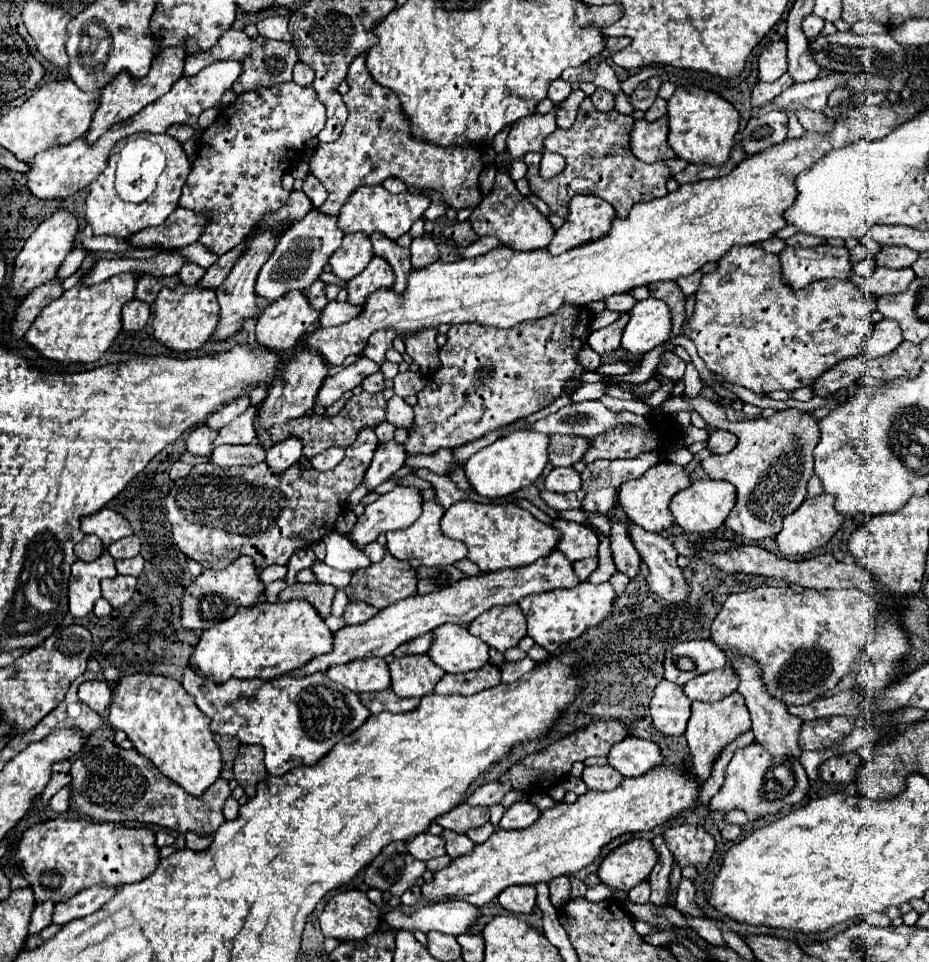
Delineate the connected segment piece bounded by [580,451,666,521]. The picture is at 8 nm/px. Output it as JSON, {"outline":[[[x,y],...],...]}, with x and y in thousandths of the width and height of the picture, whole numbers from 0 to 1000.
{"outline":[[[706,469],[706,471],[691,471],[691,475],[685,475],[685,477],[644,477],[644,479],[637,479],[637,481],[631,481],[629,490],[624,492],[626,496],[626,510],[631,510],[631,517],[629,517],[629,525],[626,525],[626,531],[635,533],[635,535],[650,535],[659,542],[659,533],[661,533],[661,527],[665,523],[665,508],[672,500],[676,498],[685,498],[685,496],[691,496],[702,483],[706,483],[708,479],[713,479],[717,475],[715,469]]]}

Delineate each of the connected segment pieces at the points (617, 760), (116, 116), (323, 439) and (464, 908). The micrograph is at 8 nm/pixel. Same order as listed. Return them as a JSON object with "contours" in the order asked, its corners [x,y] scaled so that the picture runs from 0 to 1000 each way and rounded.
{"contours":[[[[676,766],[657,779],[654,791],[672,808],[687,808],[713,795],[713,783],[704,770]]],[[[183,49],[183,51],[179,51],[179,53],[174,53],[172,57],[166,59],[164,70],[161,70],[161,74],[159,74],[159,78],[155,82],[146,84],[138,76],[129,76],[118,88],[114,88],[110,93],[110,99],[108,99],[108,109],[105,109],[101,122],[99,122],[99,130],[97,130],[95,138],[93,138],[95,151],[103,149],[103,144],[110,142],[121,130],[140,124],[142,120],[146,120],[149,115],[153,115],[157,109],[161,109],[164,105],[168,105],[177,97],[181,97],[183,90],[196,80],[198,61],[200,61],[200,55],[198,55],[196,49]]],[[[390,406],[388,411],[379,411],[370,425],[362,431],[362,433],[349,433],[349,431],[327,431],[323,433],[323,438],[310,438],[310,442],[297,442],[295,446],[280,446],[280,438],[276,436],[276,452],[278,452],[278,460],[284,467],[291,467],[293,463],[297,463],[299,458],[306,458],[310,454],[321,454],[327,460],[327,475],[336,477],[338,473],[355,467],[355,465],[368,465],[372,467],[375,463],[379,463],[379,458],[383,458],[383,450],[388,450],[388,446],[398,444],[403,446],[407,440],[411,440],[416,436],[416,415],[411,409],[394,409]]],[[[478,937],[469,941],[459,941],[443,951],[435,951],[431,945],[424,945],[413,953],[413,959],[422,966],[497,972],[512,962],[512,953],[517,953],[517,947],[510,941],[502,937]]]]}

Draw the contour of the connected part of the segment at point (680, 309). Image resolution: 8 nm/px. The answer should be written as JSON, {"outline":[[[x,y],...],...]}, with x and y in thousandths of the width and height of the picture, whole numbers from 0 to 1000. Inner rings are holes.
{"outline":[[[728,292],[702,294],[702,296],[698,296],[698,302],[700,302],[700,309],[713,311],[721,317],[723,338],[726,338],[723,340],[723,350],[728,350],[734,342],[734,336],[736,336],[736,315],[738,315],[736,305],[732,305],[732,298],[728,296]]]}

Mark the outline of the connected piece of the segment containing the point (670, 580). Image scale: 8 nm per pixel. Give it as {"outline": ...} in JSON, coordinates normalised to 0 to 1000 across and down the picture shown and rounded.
{"outline":[[[676,542],[676,552],[680,554],[680,564],[689,575],[689,581],[698,587],[698,610],[702,616],[715,625],[730,627],[741,621],[741,608],[736,604],[734,591],[728,587],[728,571],[719,558],[698,554],[680,542]]]}

